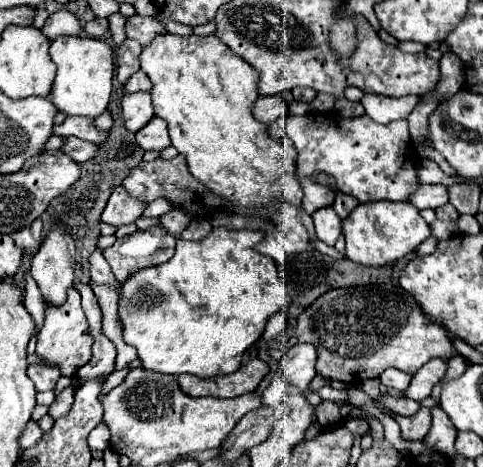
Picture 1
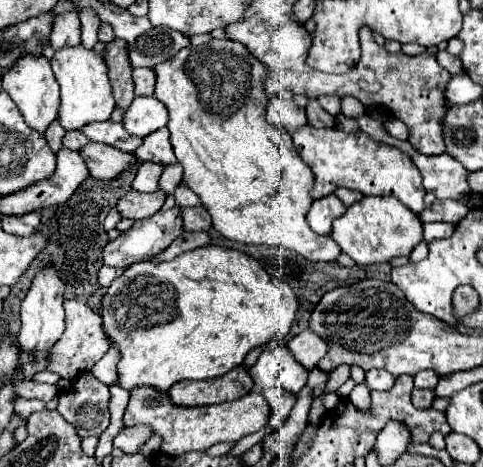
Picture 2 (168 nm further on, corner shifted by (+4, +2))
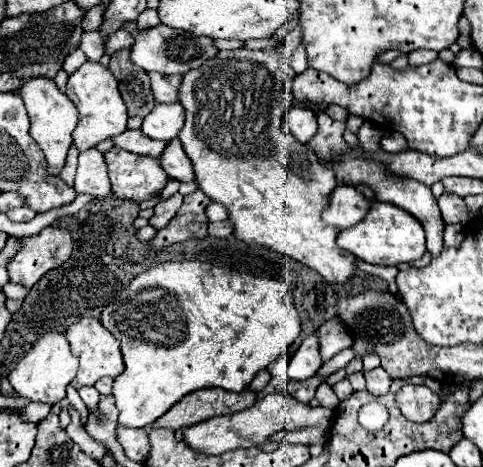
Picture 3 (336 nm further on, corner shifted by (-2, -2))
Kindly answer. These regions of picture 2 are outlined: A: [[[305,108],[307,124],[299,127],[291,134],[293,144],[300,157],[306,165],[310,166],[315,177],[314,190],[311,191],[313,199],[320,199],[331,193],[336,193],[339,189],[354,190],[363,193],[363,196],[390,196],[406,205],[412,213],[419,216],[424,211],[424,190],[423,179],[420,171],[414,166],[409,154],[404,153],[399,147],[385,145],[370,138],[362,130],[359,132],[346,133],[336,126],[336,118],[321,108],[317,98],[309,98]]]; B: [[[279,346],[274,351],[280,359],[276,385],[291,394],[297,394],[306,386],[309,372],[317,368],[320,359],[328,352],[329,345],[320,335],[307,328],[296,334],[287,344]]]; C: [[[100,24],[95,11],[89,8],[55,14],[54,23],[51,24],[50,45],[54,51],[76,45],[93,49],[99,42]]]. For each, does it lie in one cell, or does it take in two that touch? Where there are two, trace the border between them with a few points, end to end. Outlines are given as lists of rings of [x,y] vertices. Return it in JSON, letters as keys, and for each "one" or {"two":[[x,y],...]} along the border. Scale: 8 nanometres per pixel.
{"A":{"two":[[307,124],[318,128],[334,127]]},"B":{"two":[[287,344],[293,356],[309,371]]},"C":{"two":[[79,12],[80,28],[80,44]]}}

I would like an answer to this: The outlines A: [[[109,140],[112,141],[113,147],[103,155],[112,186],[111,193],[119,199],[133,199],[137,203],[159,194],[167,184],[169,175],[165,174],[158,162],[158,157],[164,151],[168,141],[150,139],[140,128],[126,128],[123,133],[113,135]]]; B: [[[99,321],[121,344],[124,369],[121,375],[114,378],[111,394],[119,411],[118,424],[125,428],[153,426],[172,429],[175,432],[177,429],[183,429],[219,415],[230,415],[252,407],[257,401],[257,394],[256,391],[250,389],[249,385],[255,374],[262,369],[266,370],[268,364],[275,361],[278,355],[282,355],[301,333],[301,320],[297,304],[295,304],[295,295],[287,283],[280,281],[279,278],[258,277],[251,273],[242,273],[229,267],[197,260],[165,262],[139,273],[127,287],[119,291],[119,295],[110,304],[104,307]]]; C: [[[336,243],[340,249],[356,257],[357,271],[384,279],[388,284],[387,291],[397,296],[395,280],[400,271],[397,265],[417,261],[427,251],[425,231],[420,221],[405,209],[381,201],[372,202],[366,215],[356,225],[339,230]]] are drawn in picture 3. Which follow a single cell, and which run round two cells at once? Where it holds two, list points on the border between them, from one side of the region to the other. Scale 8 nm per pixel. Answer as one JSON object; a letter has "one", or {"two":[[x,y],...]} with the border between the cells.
{"A":{"two":[[113,146],[135,152],[157,158]]},"B":{"two":[[248,386],[238,391],[225,390],[221,387],[192,390],[174,402],[153,425]]},"C":{"two":[[357,259],[359,258],[372,264],[393,264],[396,266]]}}

